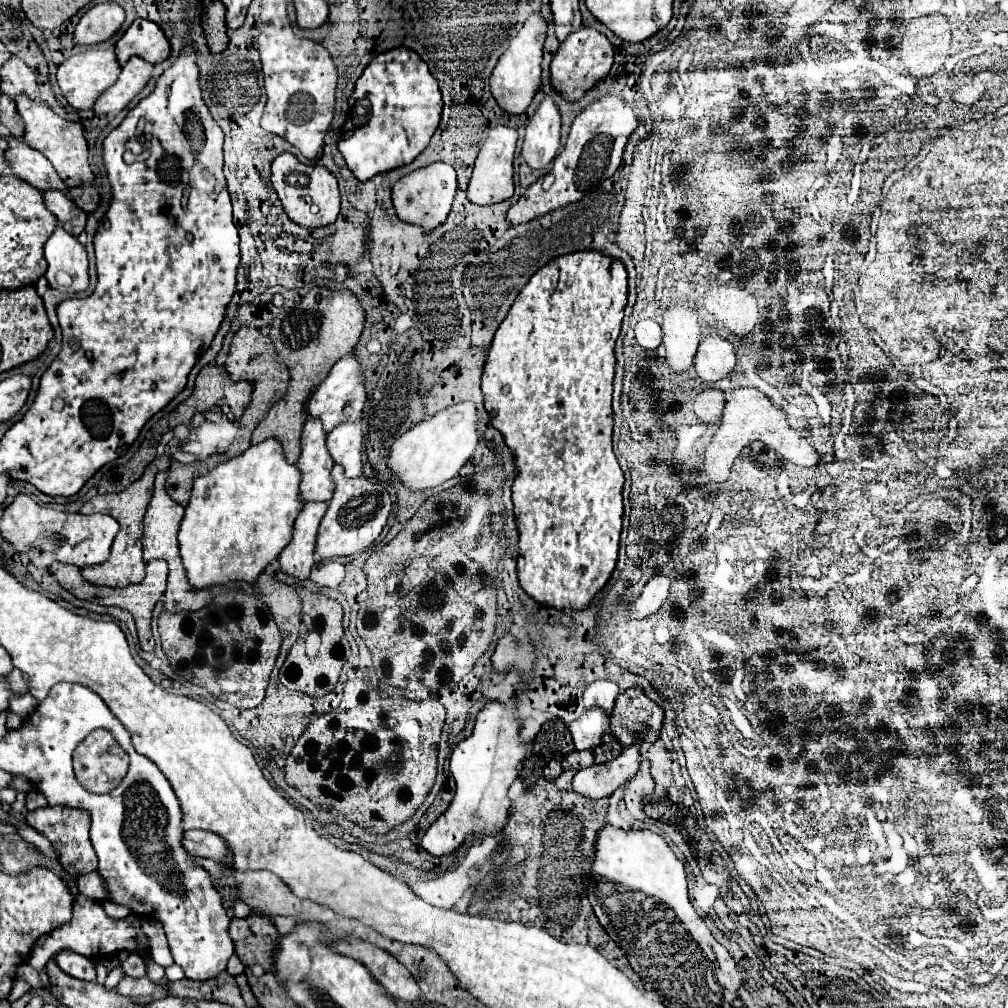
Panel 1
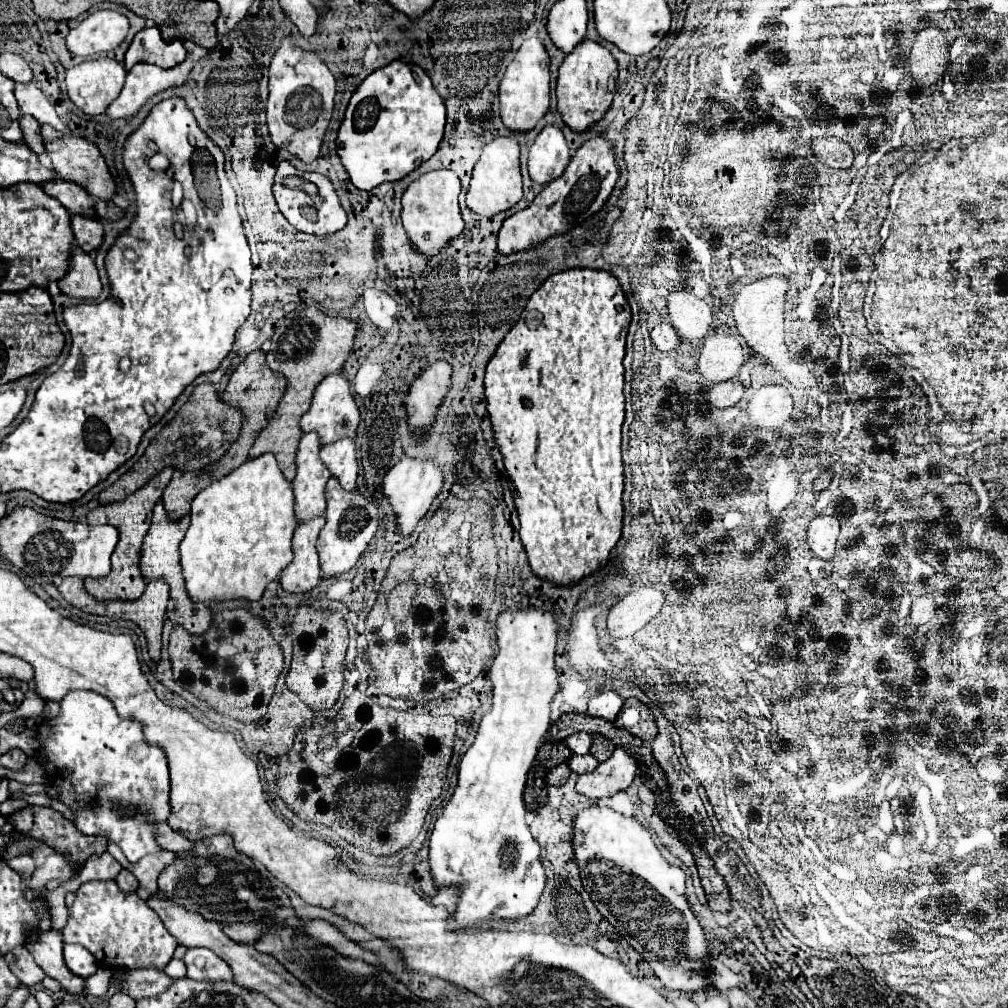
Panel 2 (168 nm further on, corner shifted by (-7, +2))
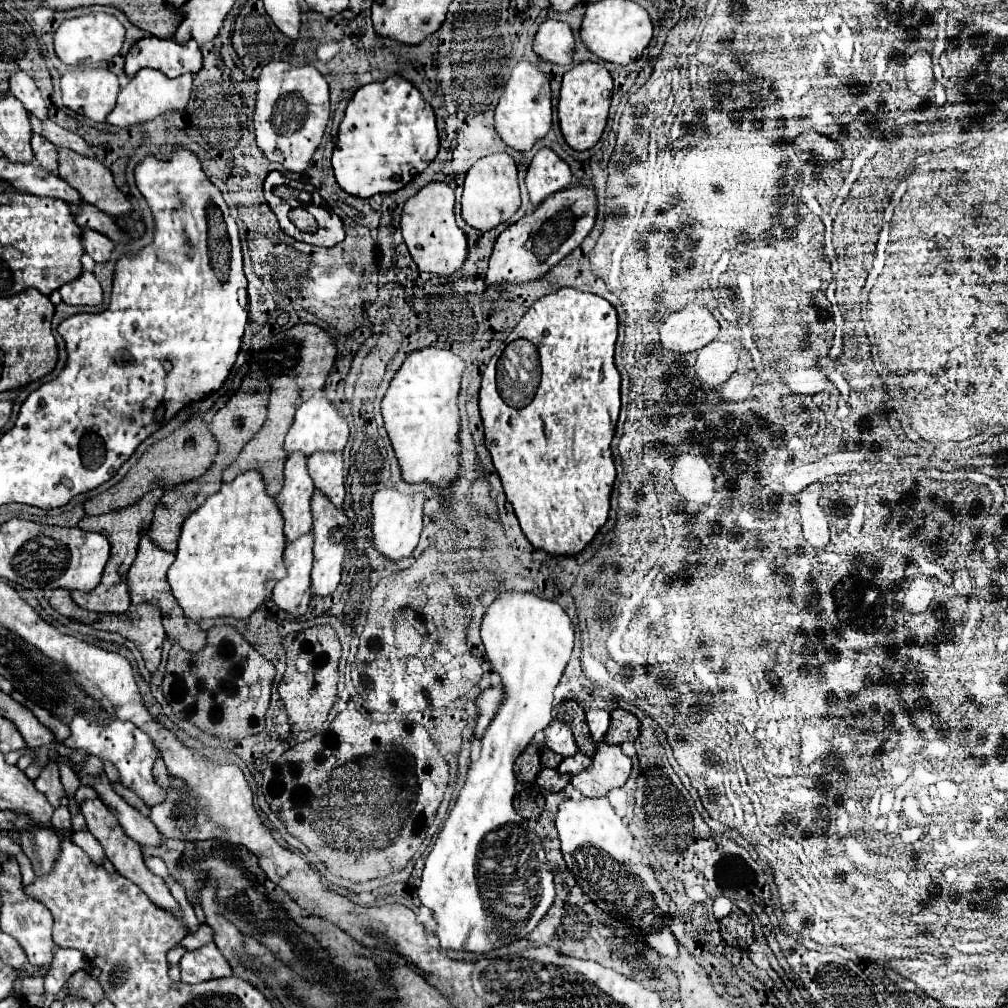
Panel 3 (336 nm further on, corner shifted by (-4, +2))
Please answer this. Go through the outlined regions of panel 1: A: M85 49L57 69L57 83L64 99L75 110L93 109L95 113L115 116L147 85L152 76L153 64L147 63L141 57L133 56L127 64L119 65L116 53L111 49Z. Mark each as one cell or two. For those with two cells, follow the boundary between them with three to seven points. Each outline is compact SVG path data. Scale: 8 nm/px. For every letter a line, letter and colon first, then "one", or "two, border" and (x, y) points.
A: two, border (122, 66), (116, 79), (98, 95), (92, 107)

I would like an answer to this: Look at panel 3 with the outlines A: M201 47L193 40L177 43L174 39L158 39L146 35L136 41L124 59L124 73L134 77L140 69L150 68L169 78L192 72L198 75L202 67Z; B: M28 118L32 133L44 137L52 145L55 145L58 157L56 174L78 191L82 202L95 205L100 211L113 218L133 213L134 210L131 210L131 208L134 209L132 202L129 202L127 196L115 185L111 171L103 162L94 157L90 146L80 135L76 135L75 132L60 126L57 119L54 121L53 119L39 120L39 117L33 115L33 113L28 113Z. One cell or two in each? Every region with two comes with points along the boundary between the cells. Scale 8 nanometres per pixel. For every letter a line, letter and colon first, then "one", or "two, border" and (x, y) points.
A: one
B: two, border (56, 148), (71, 148), (81, 154), (93, 156)

